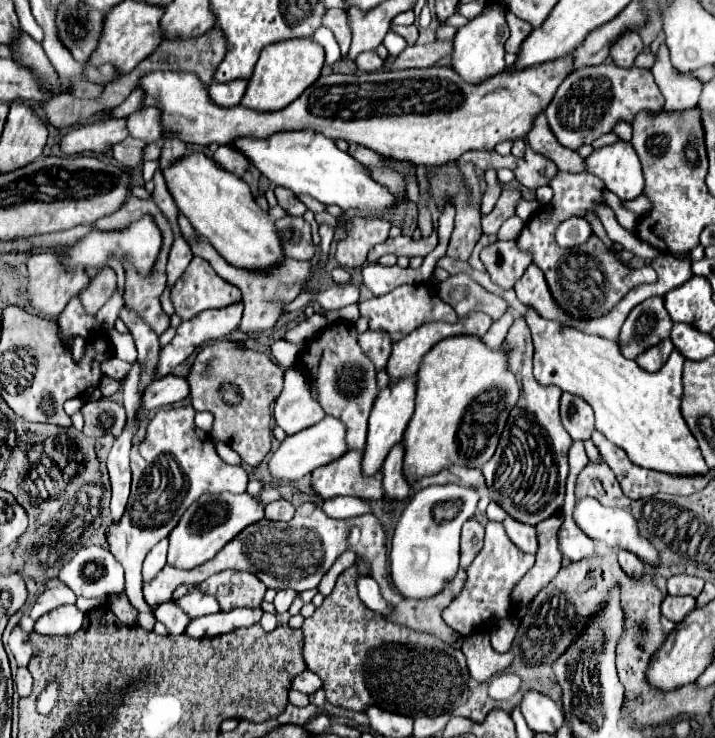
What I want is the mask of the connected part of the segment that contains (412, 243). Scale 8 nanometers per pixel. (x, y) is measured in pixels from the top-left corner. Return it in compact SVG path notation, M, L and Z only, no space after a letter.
M432 232L428 238L420 238L420 240L412 240L410 236L398 236L398 238L388 238L382 246L374 246L374 250L370 250L370 258L368 262L378 262L380 256L384 254L396 254L396 256L426 256L430 250L434 250L438 244L438 236L436 232Z

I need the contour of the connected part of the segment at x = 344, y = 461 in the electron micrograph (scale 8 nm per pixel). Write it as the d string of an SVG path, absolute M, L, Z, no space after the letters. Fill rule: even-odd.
M350 450L340 460L316 468L312 472L312 490L314 490L314 494L322 502L330 500L330 498L336 498L336 496L356 496L356 498L362 498L362 500L380 500L384 496L382 474L376 472L374 476L364 476L362 474L362 454L364 454L362 450L358 450L358 452Z

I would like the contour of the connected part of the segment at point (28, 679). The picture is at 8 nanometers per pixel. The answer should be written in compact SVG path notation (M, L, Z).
M18 668L14 682L16 682L16 690L20 696L28 696L32 692L32 676L28 668Z

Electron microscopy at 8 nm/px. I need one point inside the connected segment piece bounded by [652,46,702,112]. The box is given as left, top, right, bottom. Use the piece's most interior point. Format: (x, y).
(681, 91)

